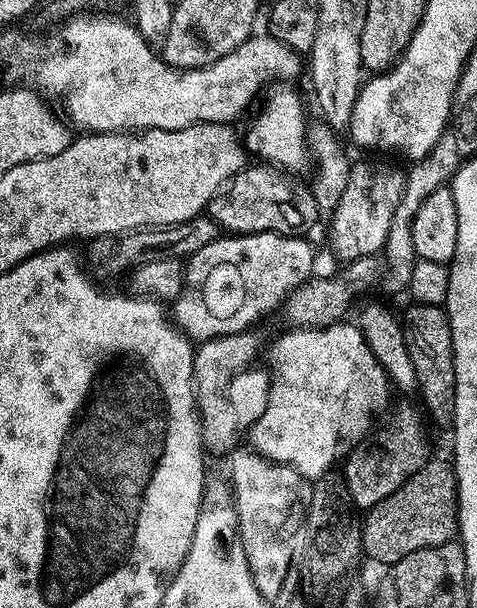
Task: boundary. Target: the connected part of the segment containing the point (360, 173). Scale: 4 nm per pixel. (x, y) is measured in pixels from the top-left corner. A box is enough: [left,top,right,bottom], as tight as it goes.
[330,159,405,262]

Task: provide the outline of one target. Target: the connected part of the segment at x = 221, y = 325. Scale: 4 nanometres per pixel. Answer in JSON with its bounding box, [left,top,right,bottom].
[170,232,313,342]

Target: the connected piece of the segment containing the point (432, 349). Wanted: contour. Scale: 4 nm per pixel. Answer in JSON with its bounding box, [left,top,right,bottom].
[402,303,456,426]

